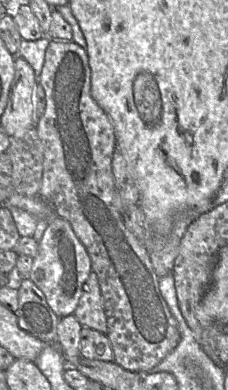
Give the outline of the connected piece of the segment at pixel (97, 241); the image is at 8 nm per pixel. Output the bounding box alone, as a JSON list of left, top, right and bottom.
[35,39,181,374]

